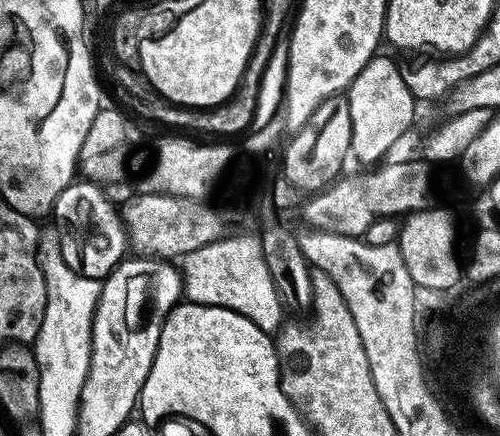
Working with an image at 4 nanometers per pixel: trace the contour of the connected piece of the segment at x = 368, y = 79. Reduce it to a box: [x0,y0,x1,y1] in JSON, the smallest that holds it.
[346,54,418,166]

